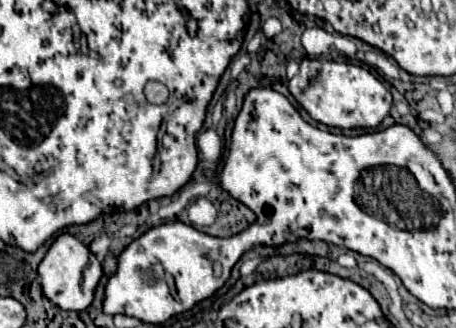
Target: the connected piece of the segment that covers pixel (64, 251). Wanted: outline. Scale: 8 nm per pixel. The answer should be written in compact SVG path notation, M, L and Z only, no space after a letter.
M63 233L55 239L55 243L39 263L39 277L45 297L49 297L55 305L65 311L83 311L93 303L95 287L103 277L103 263L83 241L79 241L71 233Z

